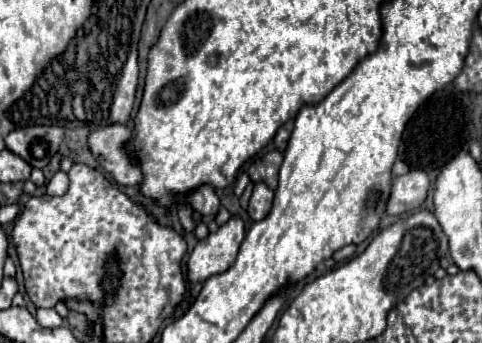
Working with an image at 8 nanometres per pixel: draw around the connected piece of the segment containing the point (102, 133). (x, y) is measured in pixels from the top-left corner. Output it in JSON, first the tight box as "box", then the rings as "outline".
{"box":[88,124,142,186],"outline":[[[110,124],[96,128],[88,136],[88,148],[96,162],[122,186],[140,184],[142,172],[134,166],[128,154],[122,150],[122,144],[128,142],[132,130],[124,124]]]}

